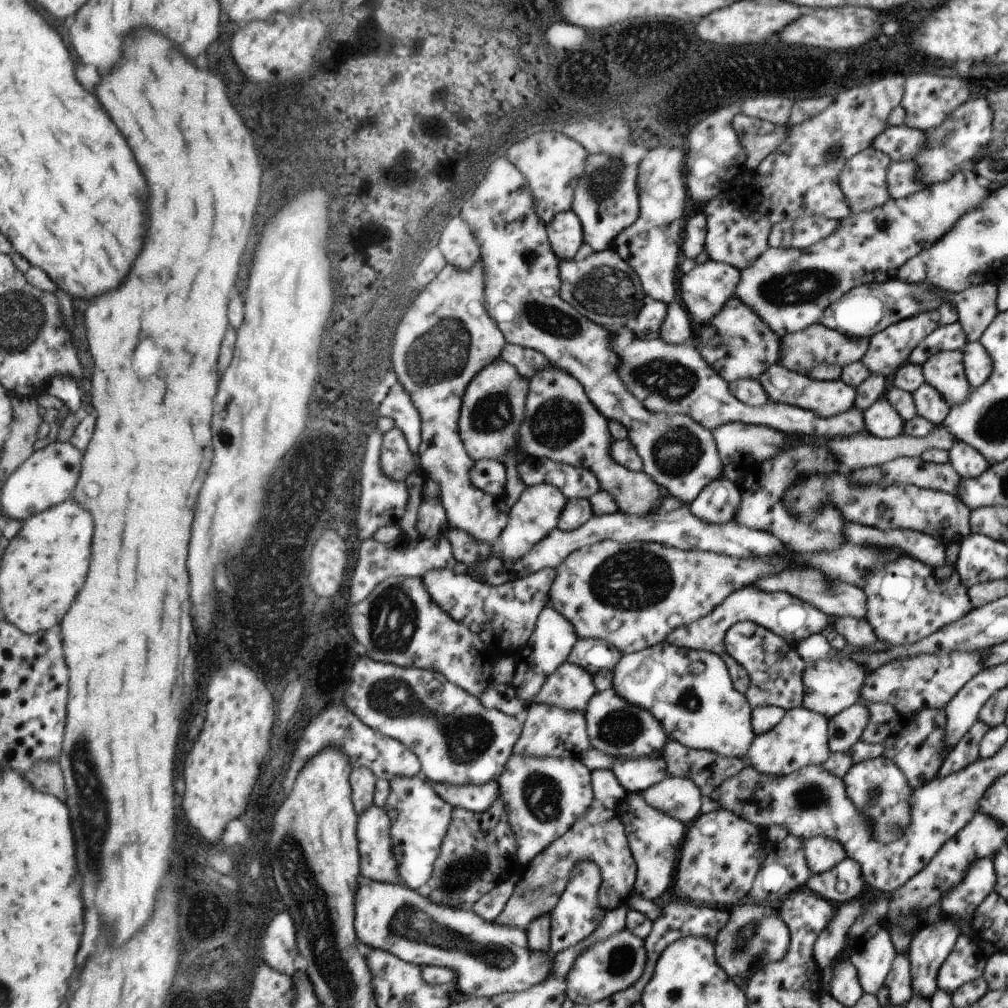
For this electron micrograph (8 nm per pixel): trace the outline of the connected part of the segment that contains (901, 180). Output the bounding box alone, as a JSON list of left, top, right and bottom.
[885,160,925,200]

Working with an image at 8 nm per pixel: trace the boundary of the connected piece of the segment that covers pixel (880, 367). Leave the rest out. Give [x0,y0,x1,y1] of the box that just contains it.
[861,306,957,378]

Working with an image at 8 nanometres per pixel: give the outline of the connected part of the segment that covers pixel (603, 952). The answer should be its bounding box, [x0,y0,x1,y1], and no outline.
[565,930,647,1006]

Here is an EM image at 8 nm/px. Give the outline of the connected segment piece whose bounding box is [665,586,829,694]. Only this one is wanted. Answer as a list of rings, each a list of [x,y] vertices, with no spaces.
[[[749,586],[745,590],[737,590],[733,592],[731,596],[727,596],[725,602],[721,602],[721,606],[717,606],[715,610],[709,612],[709,616],[705,618],[699,618],[697,622],[691,622],[691,624],[685,624],[685,626],[679,626],[677,630],[673,630],[665,642],[677,646],[677,648],[687,648],[687,650],[699,650],[699,652],[711,652],[711,654],[717,654],[719,658],[723,658],[723,662],[727,664],[729,668],[729,676],[733,680],[733,688],[737,688],[737,692],[745,694],[749,690],[749,676],[745,672],[745,668],[735,662],[729,654],[725,654],[725,648],[723,648],[723,636],[725,636],[725,630],[731,628],[733,624],[737,622],[755,622],[767,630],[771,630],[773,634],[781,636],[787,644],[791,644],[793,648],[803,642],[805,638],[809,638],[811,634],[821,634],[825,628],[827,628],[827,614],[817,610],[813,604],[809,602],[803,602],[803,600],[797,600],[795,596],[787,594],[787,592],[773,592],[773,594],[767,594],[767,592],[761,592],[757,590],[755,586]]]

